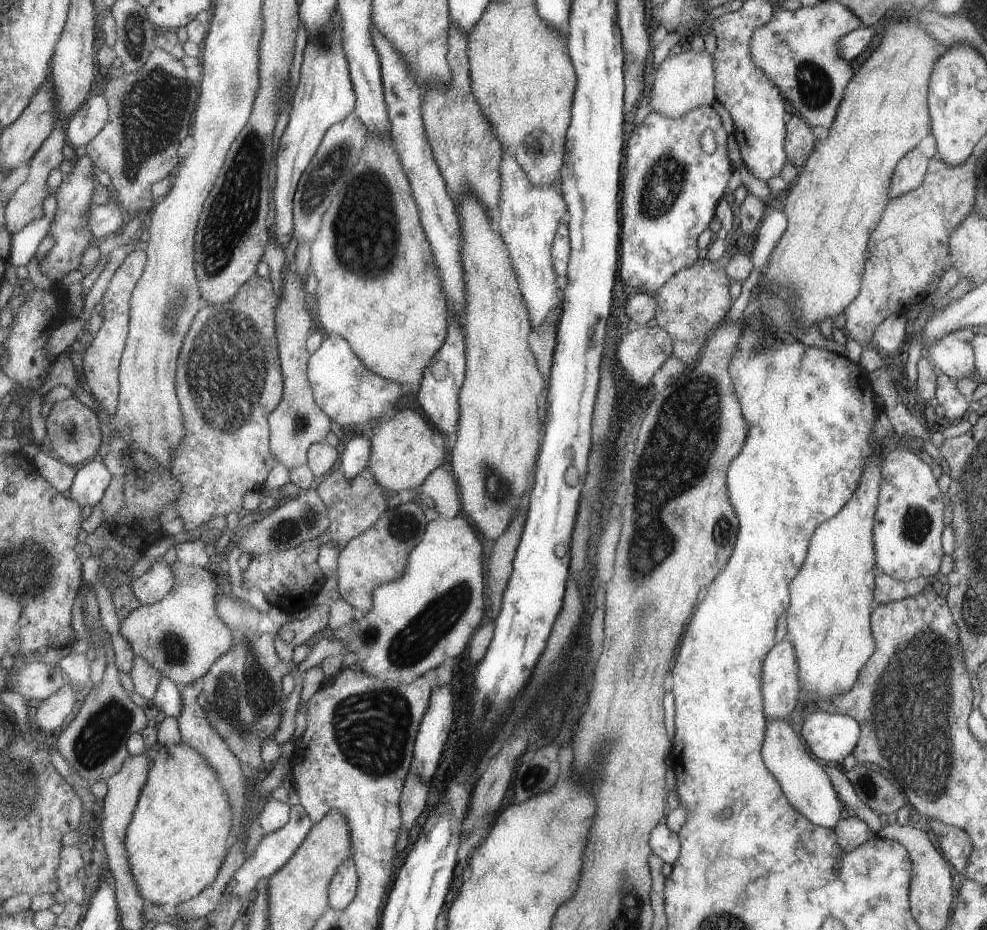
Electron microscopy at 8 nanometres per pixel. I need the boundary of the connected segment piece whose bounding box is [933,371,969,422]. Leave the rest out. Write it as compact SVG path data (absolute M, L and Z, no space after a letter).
M939 371L936 372L936 389L935 396L933 398L933 403L940 403L944 408L944 416L947 417L952 422L957 422L966 416L965 411L969 408L968 397L962 395L958 388L956 387L956 381L949 378L946 374Z

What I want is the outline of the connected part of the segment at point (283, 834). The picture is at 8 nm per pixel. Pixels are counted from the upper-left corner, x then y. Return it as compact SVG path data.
M301 803L293 805L291 820L281 830L271 834L265 834L261 842L255 847L251 856L235 873L226 890L228 895L235 895L241 897L245 902L251 902L251 897L249 896L251 892L255 892L261 883L268 881L293 858L293 855L305 842L305 839L309 836L314 826L315 822L311 816L309 816L307 809Z

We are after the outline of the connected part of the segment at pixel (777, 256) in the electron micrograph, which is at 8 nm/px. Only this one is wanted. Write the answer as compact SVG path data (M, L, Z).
M911 17L896 23L881 23L879 29L882 32L880 43L855 70L855 80L851 80L847 96L843 96L838 104L827 137L814 144L814 151L802 166L795 185L779 205L789 224L773 248L758 282L761 288L763 280L767 280L767 286L769 282L775 282L795 294L795 302L789 304L798 327L818 325L824 318L833 319L858 295L863 274L863 252L869 248L870 236L889 202L893 172L899 160L929 132L930 114L927 114L928 104L925 104L927 78L931 66L937 61L931 35Z

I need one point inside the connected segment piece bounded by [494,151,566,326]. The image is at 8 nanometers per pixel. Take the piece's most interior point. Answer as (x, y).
(527, 218)

